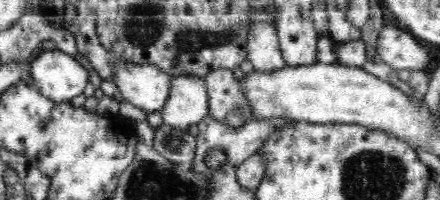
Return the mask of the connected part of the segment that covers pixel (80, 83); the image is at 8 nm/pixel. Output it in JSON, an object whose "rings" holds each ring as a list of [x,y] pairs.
{"rings":[[[59,49],[36,52],[28,70],[36,89],[55,102],[77,102],[90,91],[88,70]]]}

